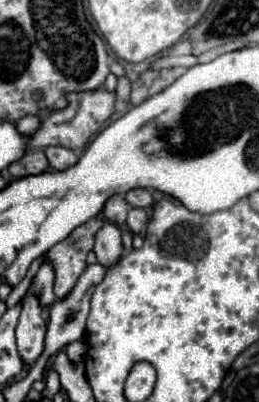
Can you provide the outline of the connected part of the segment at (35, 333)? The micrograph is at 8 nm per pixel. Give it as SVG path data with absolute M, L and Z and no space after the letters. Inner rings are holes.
M27 292L21 298L21 316L17 326L17 350L23 358L23 362L31 364L35 362L43 352L43 340L47 330L47 320L43 318L43 308L39 304L39 298L33 292Z

